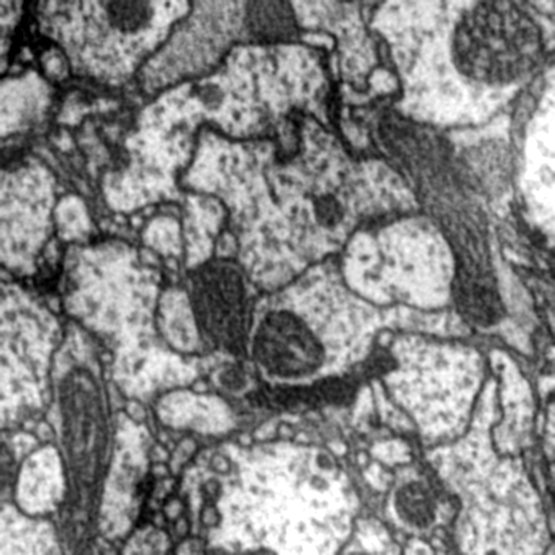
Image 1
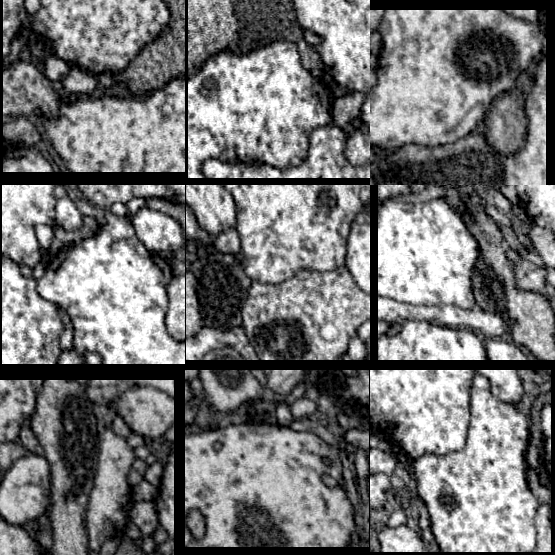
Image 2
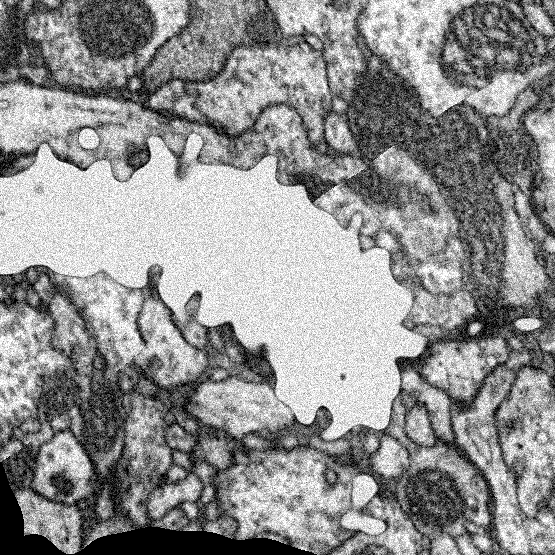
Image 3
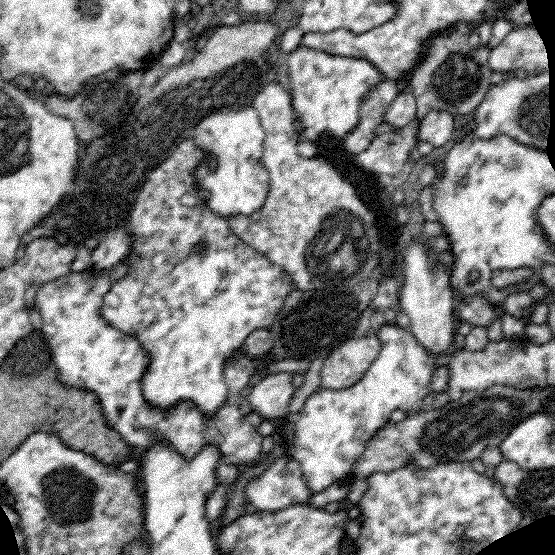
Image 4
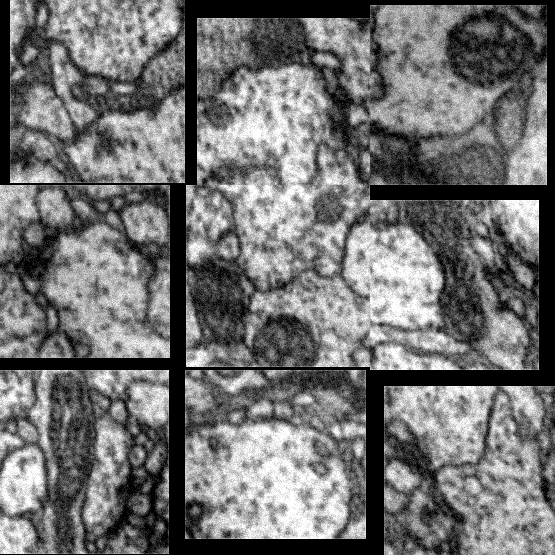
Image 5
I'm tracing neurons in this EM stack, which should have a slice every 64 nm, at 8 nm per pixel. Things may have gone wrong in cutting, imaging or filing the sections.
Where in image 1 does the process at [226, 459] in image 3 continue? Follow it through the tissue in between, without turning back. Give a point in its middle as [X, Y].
[186, 450]

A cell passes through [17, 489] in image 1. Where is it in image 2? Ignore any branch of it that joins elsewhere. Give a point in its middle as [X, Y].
[26, 491]

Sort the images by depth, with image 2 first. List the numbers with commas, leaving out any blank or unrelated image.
2, 5, 1, 4, 3

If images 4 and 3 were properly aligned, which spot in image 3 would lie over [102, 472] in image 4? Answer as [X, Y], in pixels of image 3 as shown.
[127, 64]

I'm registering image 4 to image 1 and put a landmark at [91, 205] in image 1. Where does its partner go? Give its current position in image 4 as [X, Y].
[261, 477]

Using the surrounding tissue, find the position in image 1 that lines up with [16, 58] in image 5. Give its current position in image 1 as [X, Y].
[6, 61]

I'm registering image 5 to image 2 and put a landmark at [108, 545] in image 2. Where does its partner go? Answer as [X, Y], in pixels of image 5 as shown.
[103, 535]

